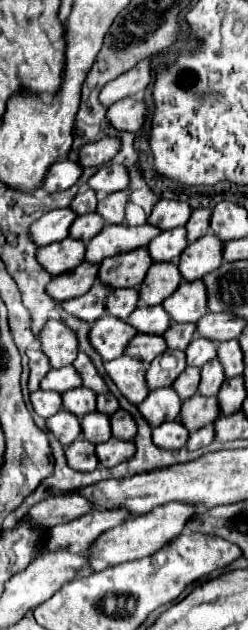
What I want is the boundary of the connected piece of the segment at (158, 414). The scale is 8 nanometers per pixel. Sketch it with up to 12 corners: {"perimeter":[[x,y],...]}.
{"perimeter":[[171,387],[151,391],[139,405],[151,427],[175,421],[181,399]]}

